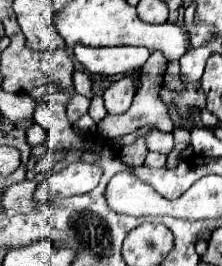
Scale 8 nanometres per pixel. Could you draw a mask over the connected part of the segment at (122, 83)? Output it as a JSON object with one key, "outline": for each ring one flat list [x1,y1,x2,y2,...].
{"outline":[[122,77,116,83,112,83,106,91,104,91,104,103,108,113,112,115,120,115,126,113,132,99,134,99,134,81,130,77]]}

